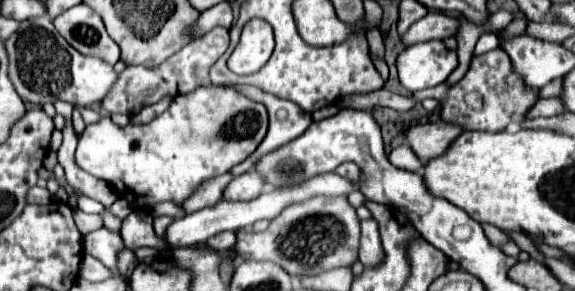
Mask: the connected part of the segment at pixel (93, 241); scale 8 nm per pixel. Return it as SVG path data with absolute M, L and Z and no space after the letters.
M99 228L95 232L89 232L87 236L83 236L83 250L85 254L95 256L97 260L101 260L107 268L111 270L119 270L117 268L117 254L123 250L123 240L121 234L109 232L107 228Z

